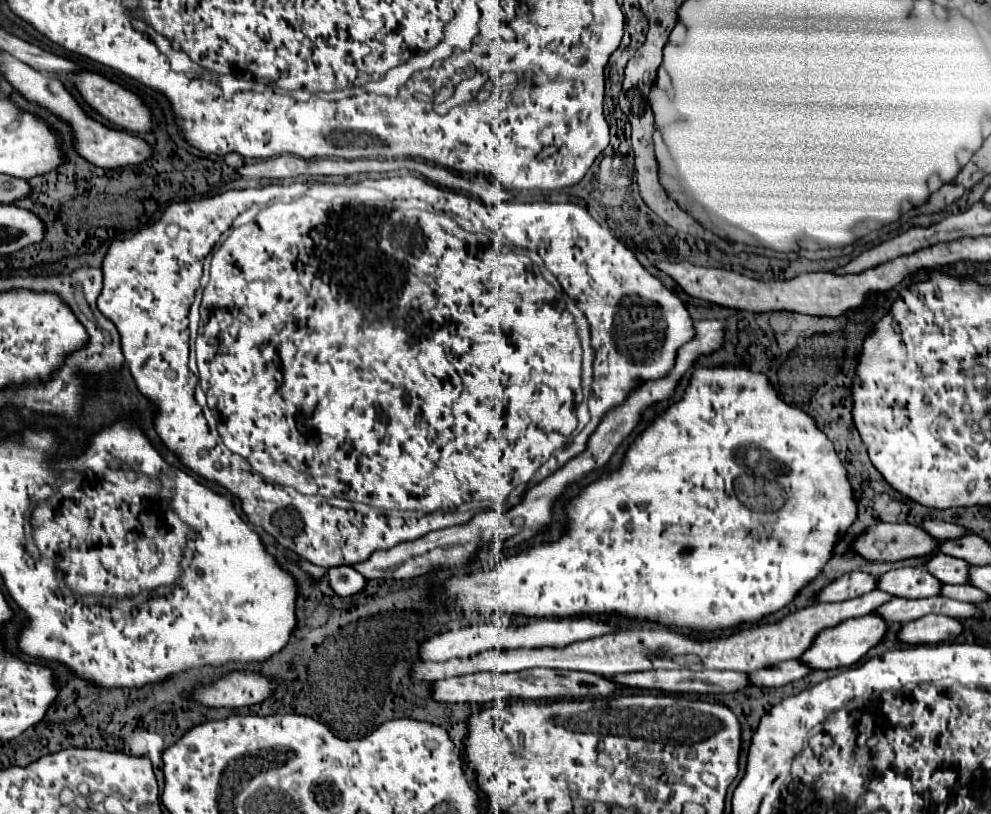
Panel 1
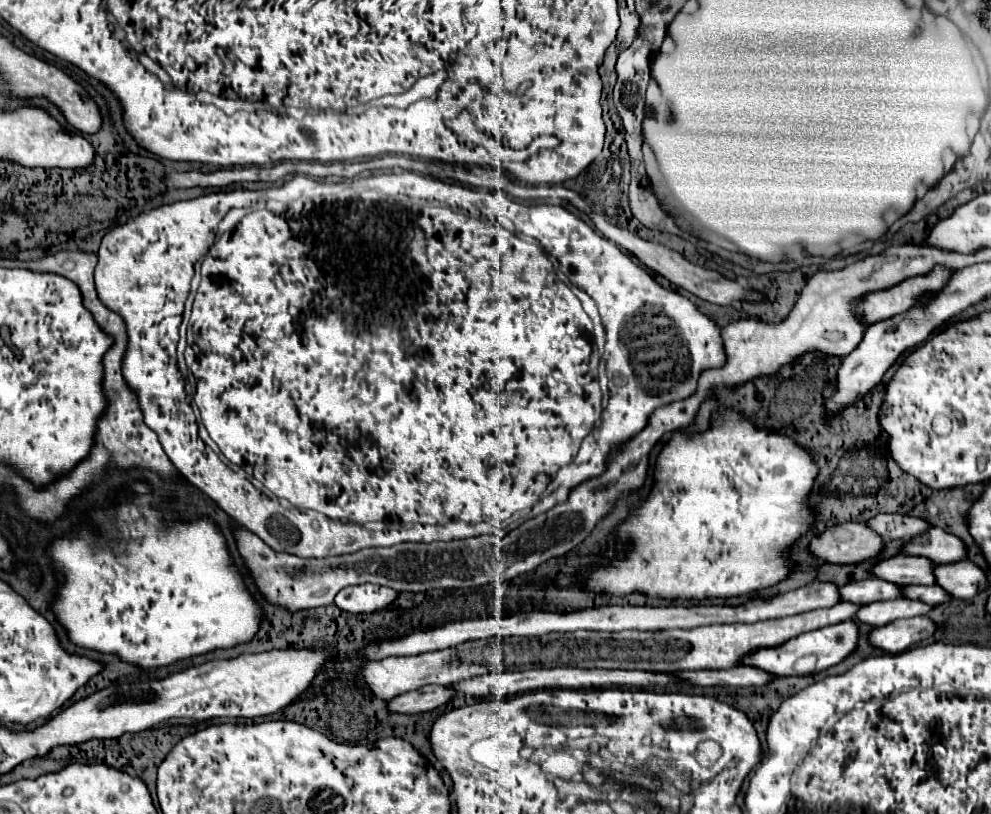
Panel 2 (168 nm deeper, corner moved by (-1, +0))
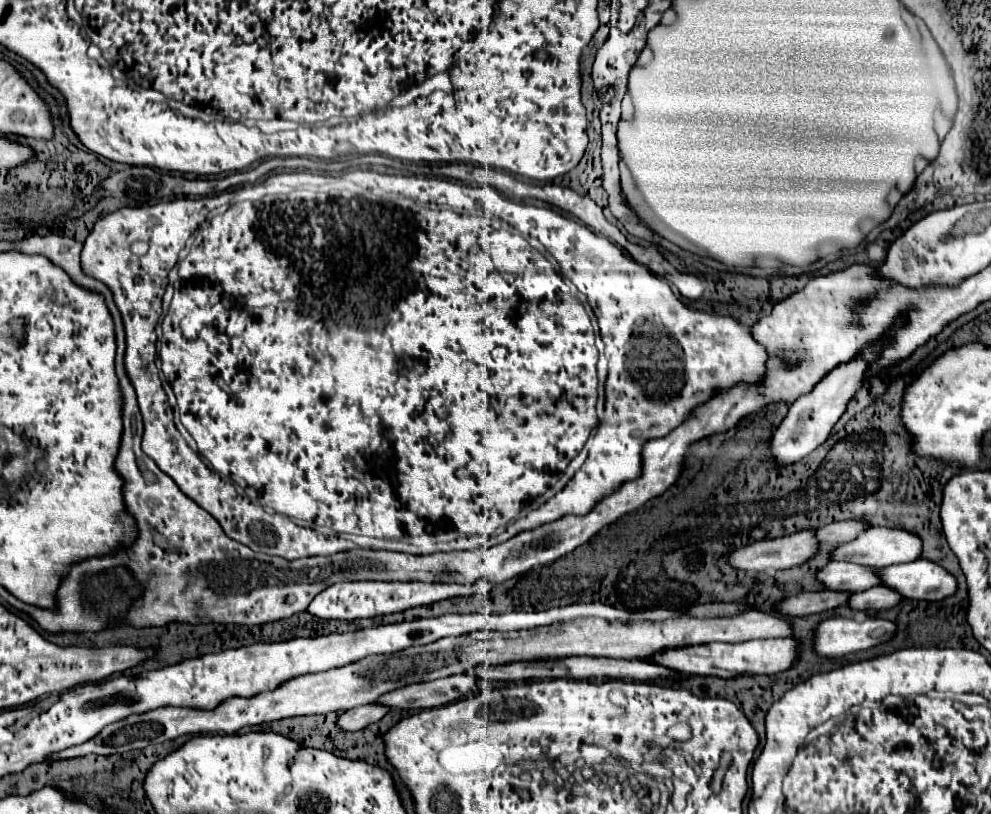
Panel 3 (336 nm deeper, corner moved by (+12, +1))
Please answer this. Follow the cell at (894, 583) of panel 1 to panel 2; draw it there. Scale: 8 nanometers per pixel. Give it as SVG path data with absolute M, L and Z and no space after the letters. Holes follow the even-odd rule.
M875 577L839 587L839 601L859 603L859 605L867 605L867 603L883 601L883 599L897 599L897 597L901 597L899 585L889 583L889 581L881 581Z

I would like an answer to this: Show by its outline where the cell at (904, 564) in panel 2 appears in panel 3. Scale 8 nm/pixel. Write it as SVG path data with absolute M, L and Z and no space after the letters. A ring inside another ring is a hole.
M830 562L824 570L818 572L818 580L832 590L850 590L860 592L872 586L882 584L878 572L870 566L860 566L852 562Z

